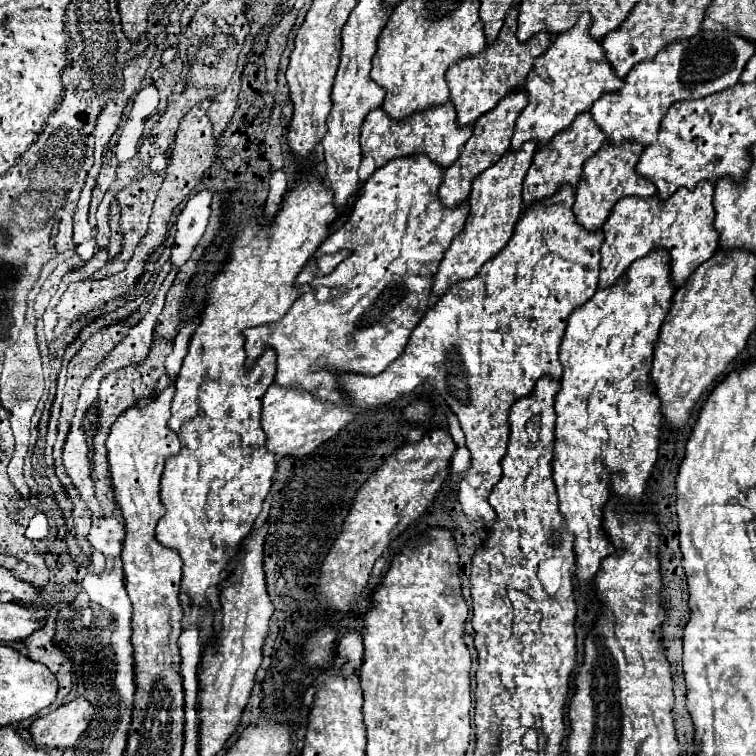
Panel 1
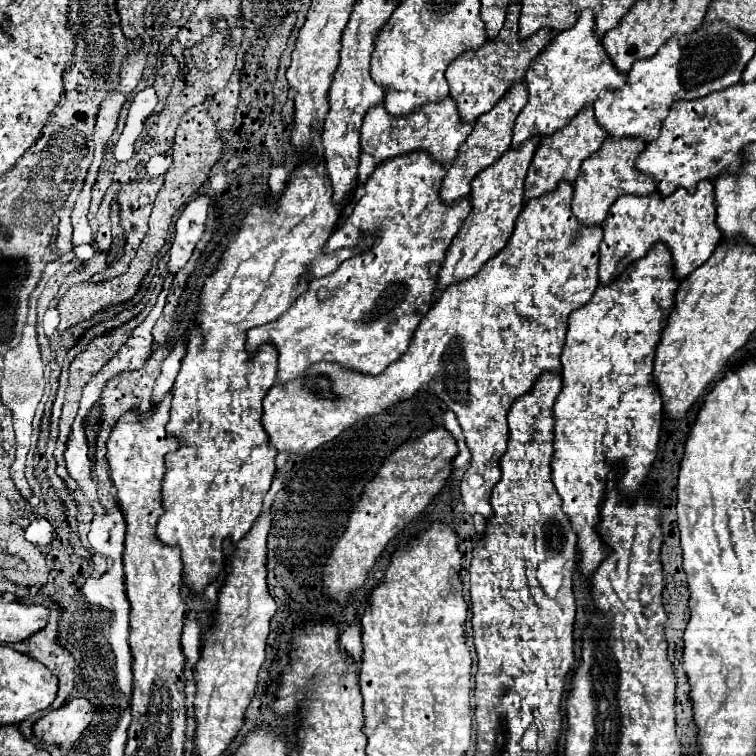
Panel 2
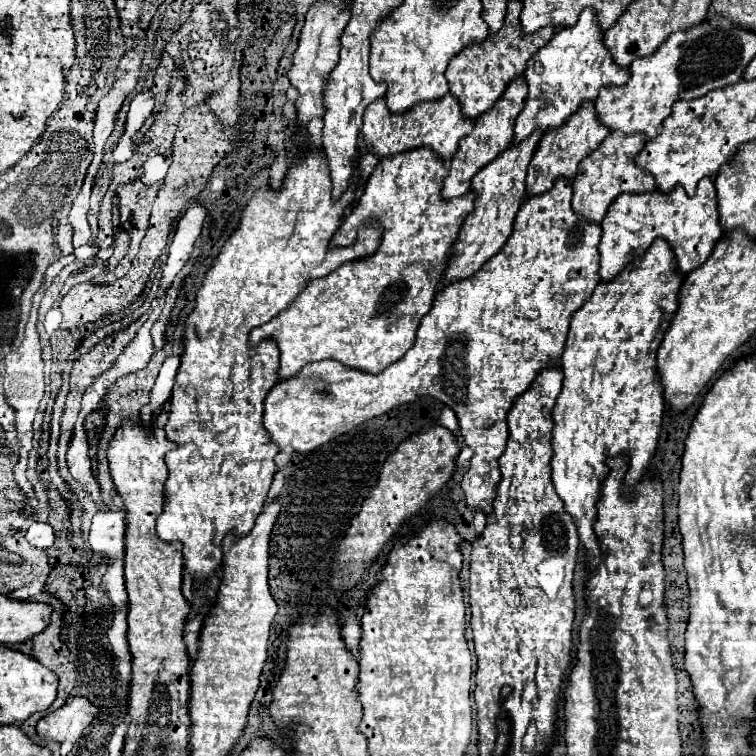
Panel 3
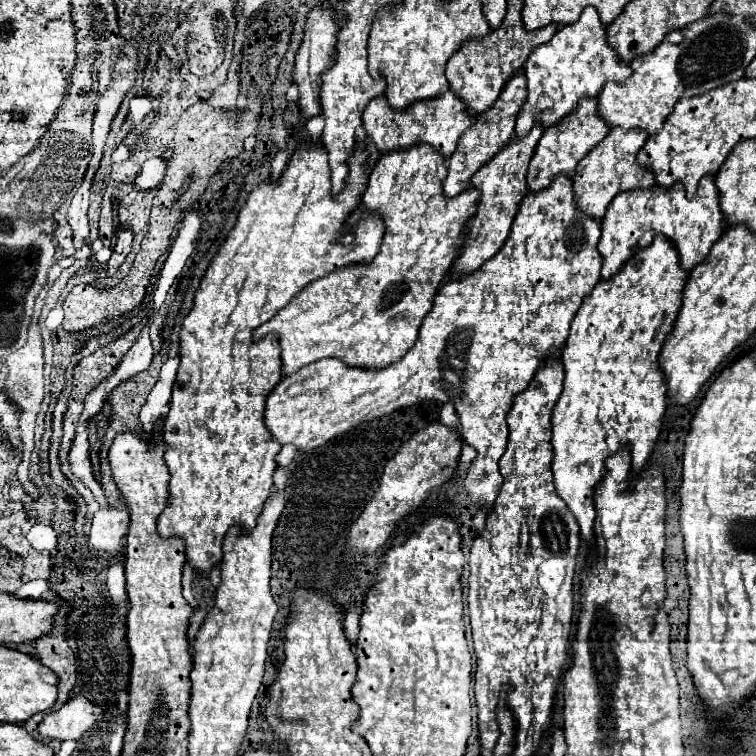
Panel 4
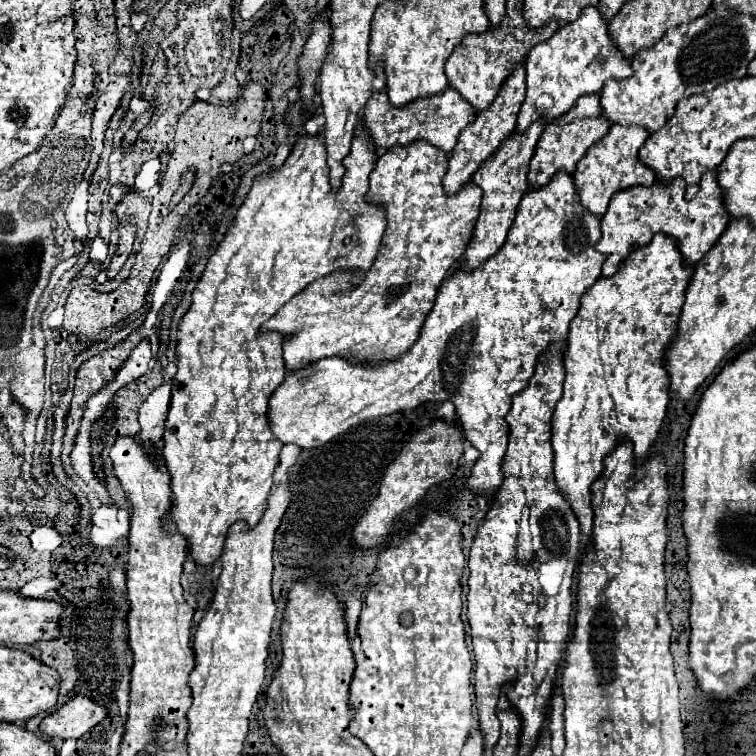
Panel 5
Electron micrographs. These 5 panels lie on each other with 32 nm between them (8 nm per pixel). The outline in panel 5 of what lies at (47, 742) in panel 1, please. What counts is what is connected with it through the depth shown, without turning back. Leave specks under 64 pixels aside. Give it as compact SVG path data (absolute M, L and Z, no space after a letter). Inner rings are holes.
M74 696L60 710L46 716L40 724L42 734L66 738L80 738L108 716L108 708L92 702L88 696Z

